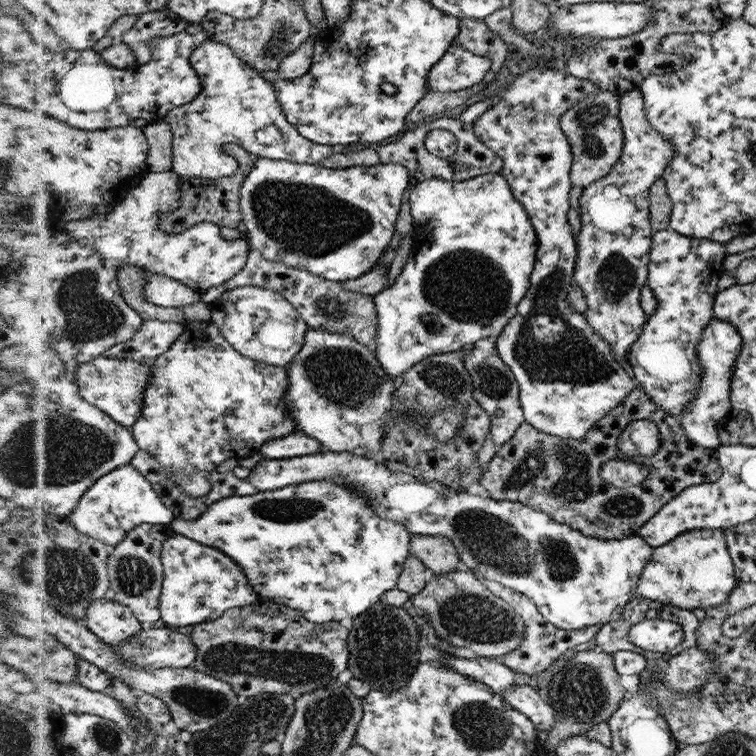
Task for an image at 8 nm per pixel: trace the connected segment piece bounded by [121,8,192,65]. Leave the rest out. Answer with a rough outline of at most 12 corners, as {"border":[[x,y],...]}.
{"border":[[170,8],[148,12],[121,41],[139,64],[154,58],[152,40],[191,25]]}

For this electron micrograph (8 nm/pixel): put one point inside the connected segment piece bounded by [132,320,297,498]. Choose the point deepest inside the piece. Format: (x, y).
(207, 403)

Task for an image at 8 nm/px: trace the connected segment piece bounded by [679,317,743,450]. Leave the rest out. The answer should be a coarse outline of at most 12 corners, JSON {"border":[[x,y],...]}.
{"border":[[713,317],[697,348],[699,394],[679,418],[700,446],[718,450],[743,338]]}

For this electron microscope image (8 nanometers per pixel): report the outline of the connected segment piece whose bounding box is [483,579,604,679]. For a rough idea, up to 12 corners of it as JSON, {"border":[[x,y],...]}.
{"border":[[483,579],[522,616],[523,644],[499,660],[526,676],[544,672],[568,648],[595,638],[549,624],[531,598]]}

